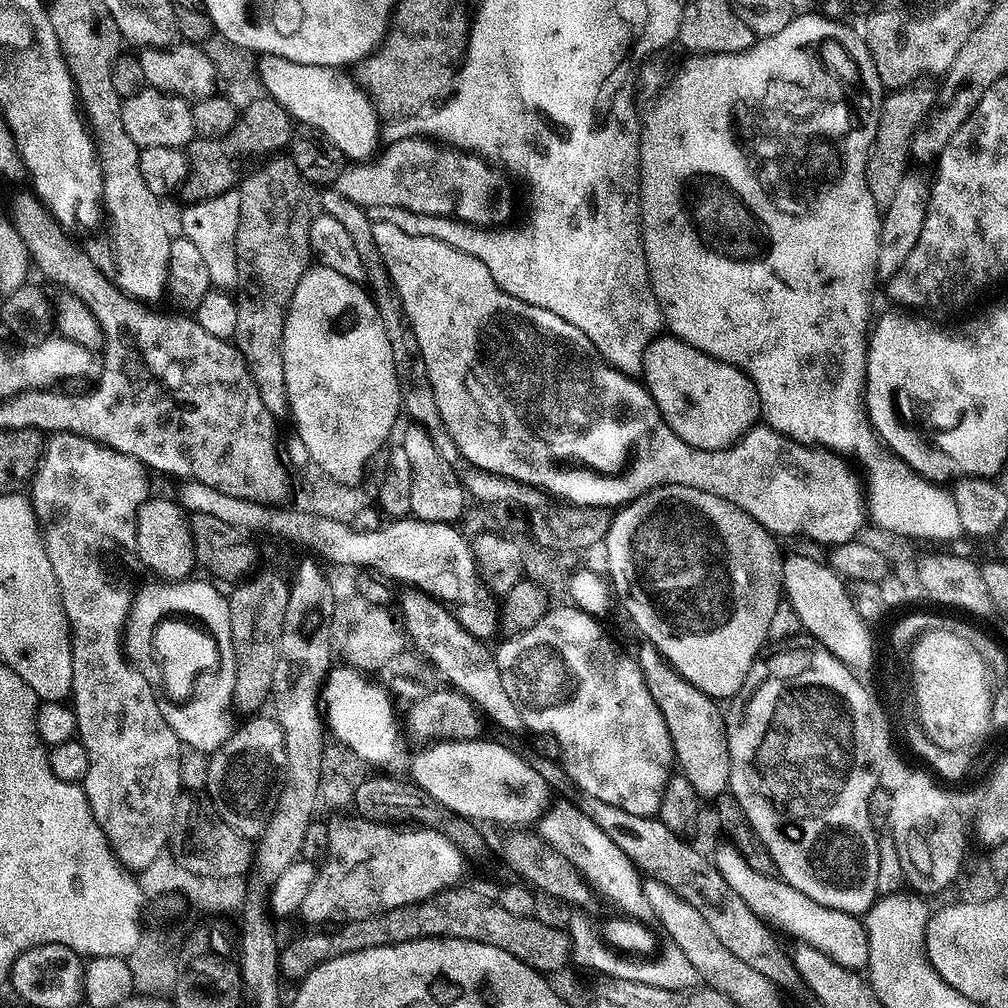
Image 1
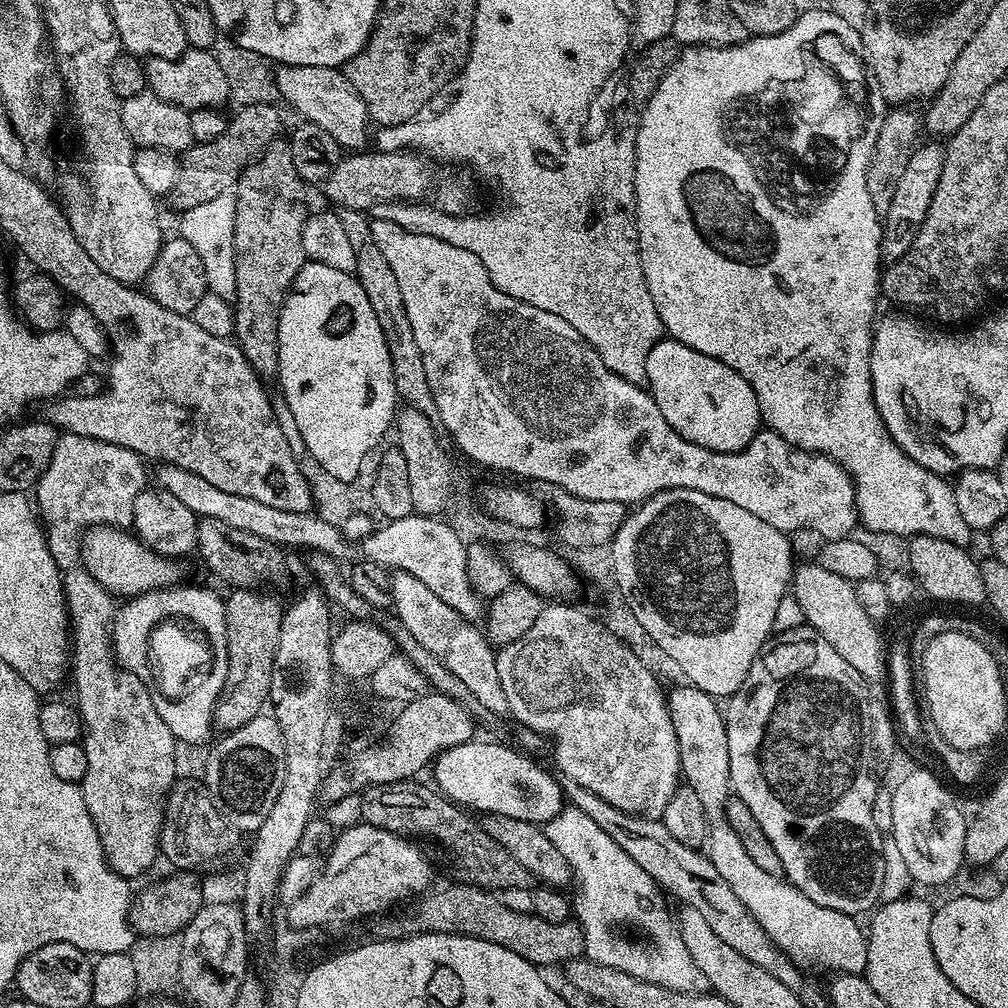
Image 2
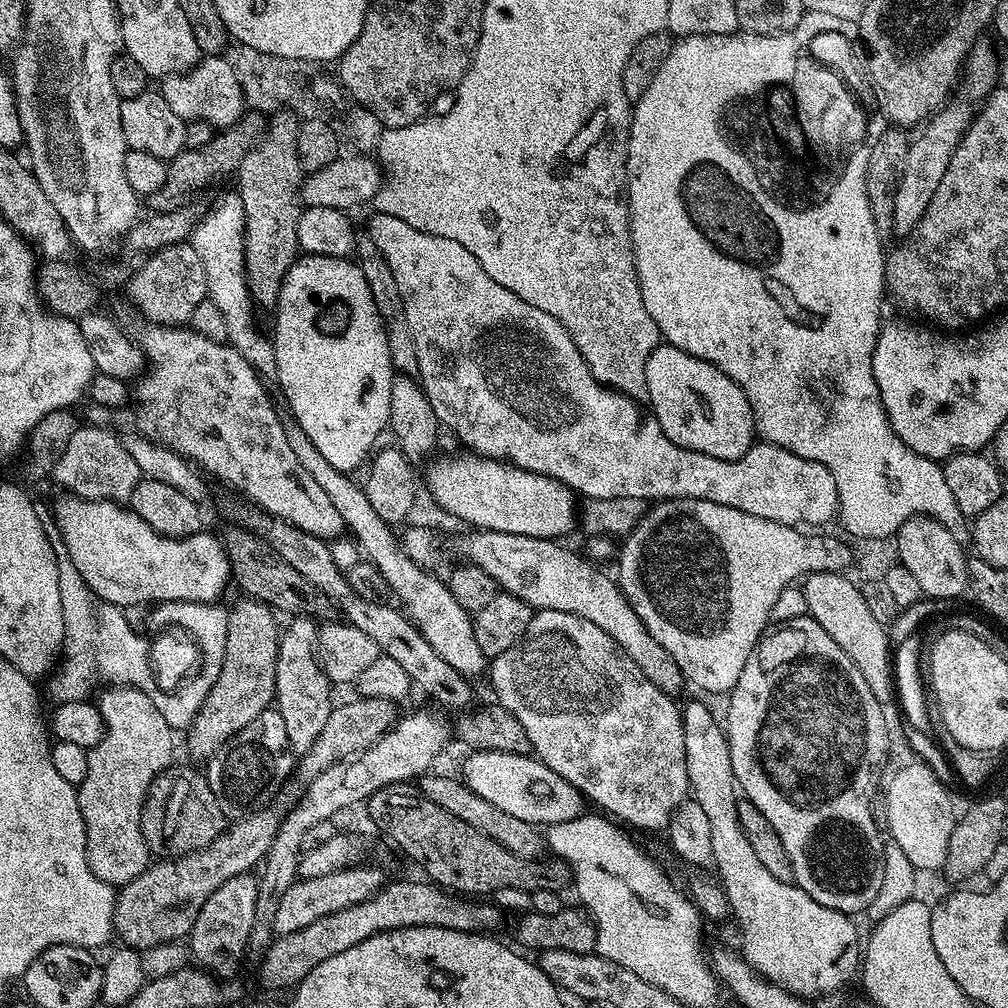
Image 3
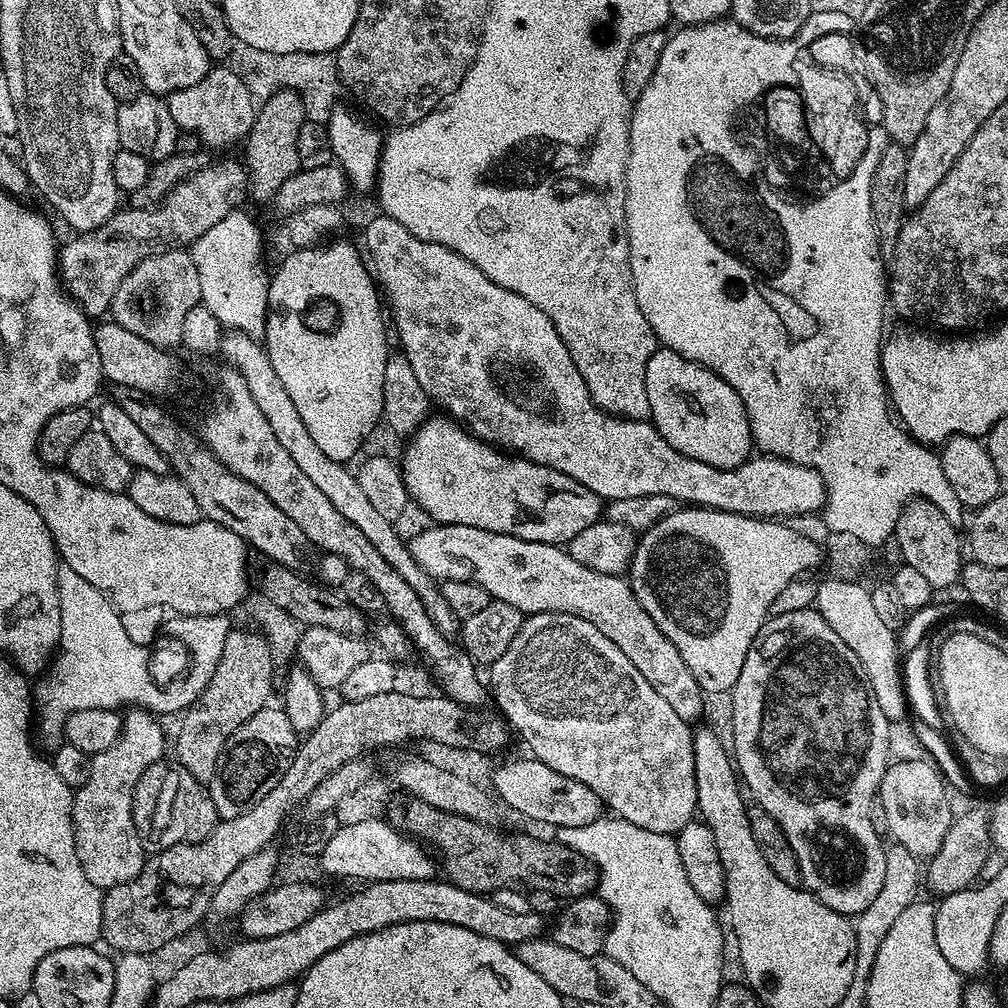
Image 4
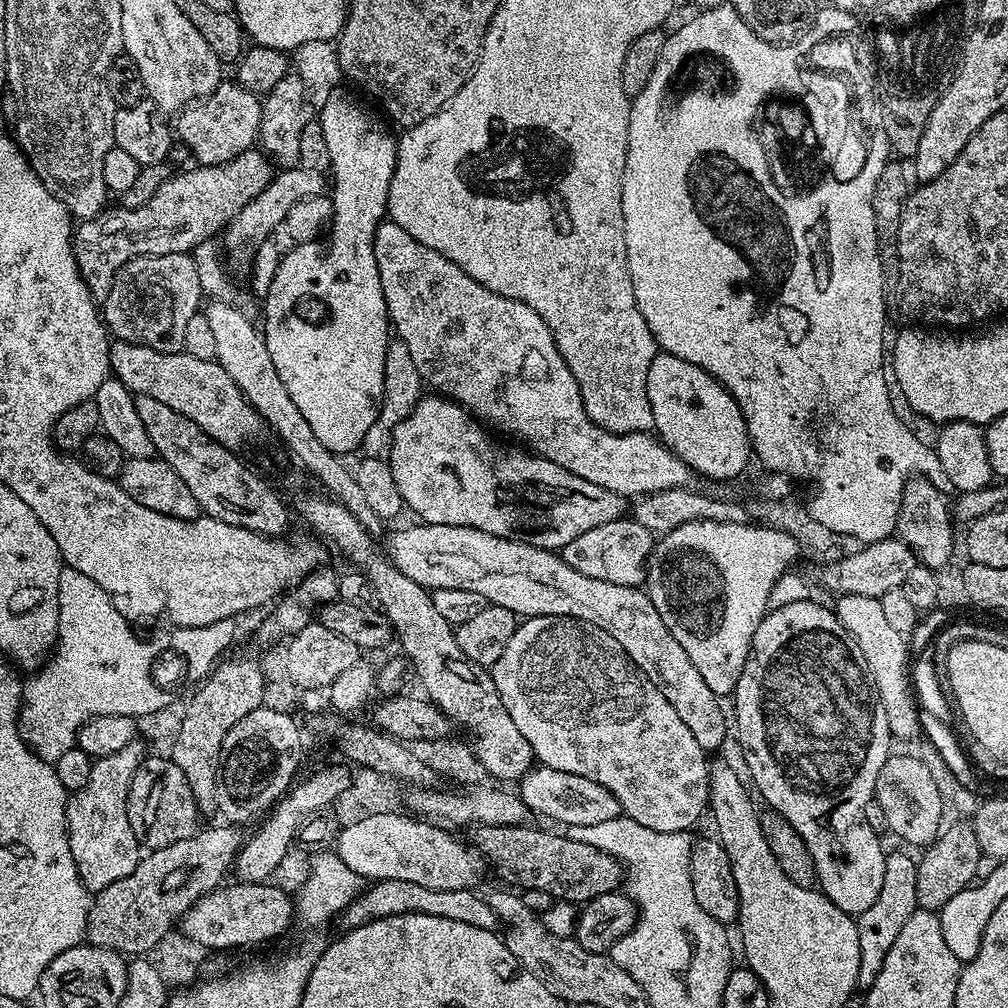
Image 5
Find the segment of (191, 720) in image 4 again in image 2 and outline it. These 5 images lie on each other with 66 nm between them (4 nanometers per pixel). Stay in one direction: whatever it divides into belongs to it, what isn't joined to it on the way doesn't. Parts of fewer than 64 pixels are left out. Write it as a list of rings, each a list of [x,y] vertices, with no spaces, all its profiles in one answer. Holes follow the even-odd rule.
[[[237,588],[227,593],[226,638],[228,639],[228,669],[226,682],[212,711],[215,731],[227,734],[246,726],[255,716],[265,711],[271,694],[271,670],[278,648],[279,627],[285,609],[272,596],[251,588]]]

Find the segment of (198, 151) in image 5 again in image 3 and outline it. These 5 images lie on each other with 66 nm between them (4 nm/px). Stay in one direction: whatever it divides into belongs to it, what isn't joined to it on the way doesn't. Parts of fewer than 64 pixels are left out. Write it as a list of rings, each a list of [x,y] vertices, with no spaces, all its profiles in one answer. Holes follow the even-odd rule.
[[[223,55],[204,56],[188,72],[163,77],[161,84],[164,85],[159,85],[160,95],[166,98],[170,110],[174,110],[174,114],[185,122],[205,120],[213,124],[216,130],[223,130],[237,124],[246,111],[242,86]]]

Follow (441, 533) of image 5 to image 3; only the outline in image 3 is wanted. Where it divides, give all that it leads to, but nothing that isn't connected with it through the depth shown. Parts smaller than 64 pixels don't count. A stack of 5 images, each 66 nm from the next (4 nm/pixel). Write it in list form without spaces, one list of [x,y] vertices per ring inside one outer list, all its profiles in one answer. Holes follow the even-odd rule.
[[[483,530],[469,531],[469,536],[464,536],[460,540],[460,552],[467,563],[478,566],[494,578],[494,582],[503,591],[512,596],[522,598],[534,610],[562,610],[574,614],[578,618],[586,618],[586,622],[594,622],[598,630],[606,630],[606,634],[613,636],[619,642],[620,648],[629,658],[637,664],[646,678],[654,682],[663,692],[676,694],[680,684],[685,683],[685,678],[680,672],[680,667],[654,642],[654,638],[646,630],[646,626],[634,614],[630,602],[625,598],[623,590],[615,579],[612,580],[604,572],[599,572],[583,555],[571,552],[568,548],[563,548],[563,543],[554,540],[543,540],[542,538],[526,538],[526,534],[506,534],[505,532],[486,532]]]

